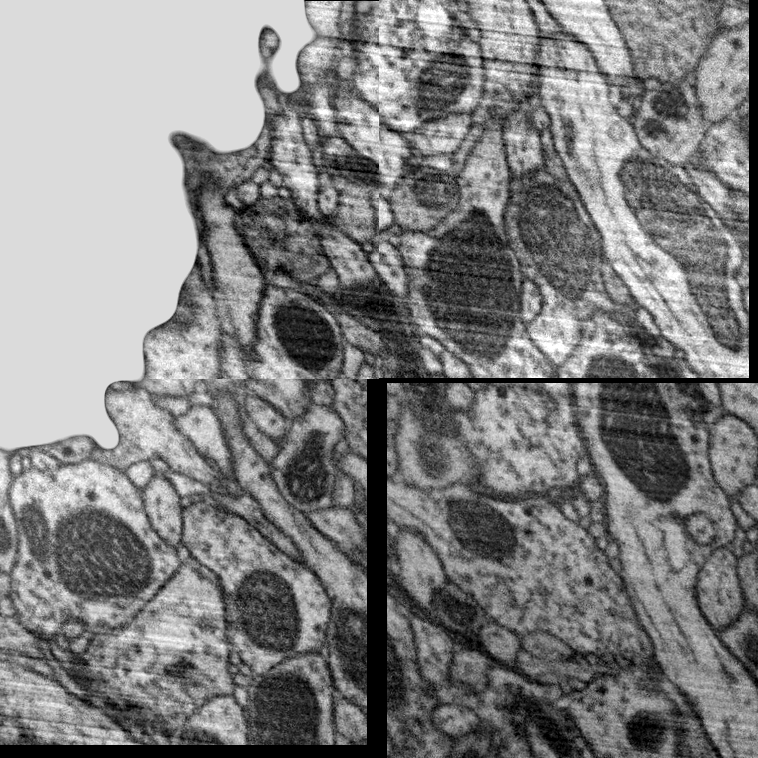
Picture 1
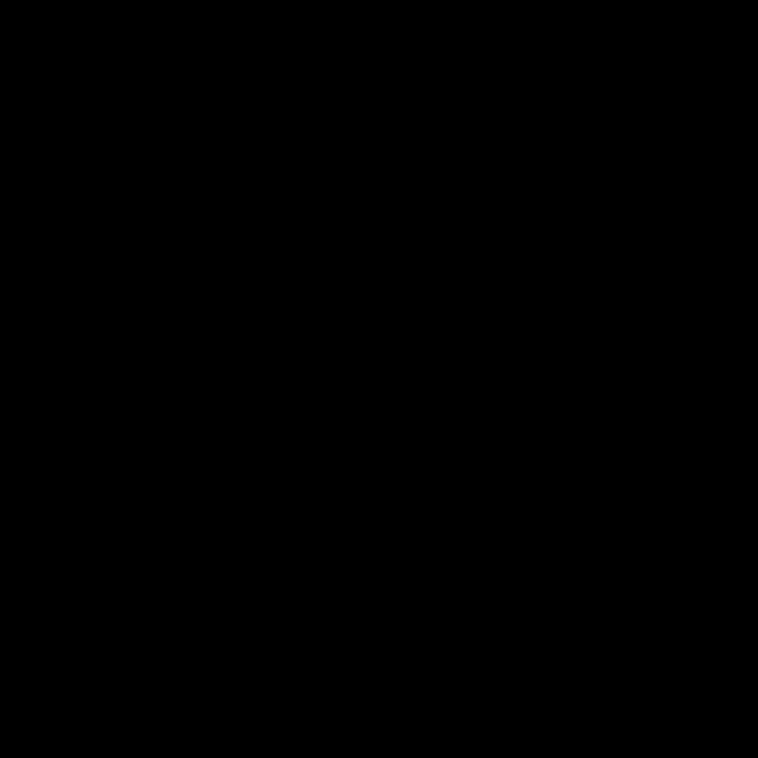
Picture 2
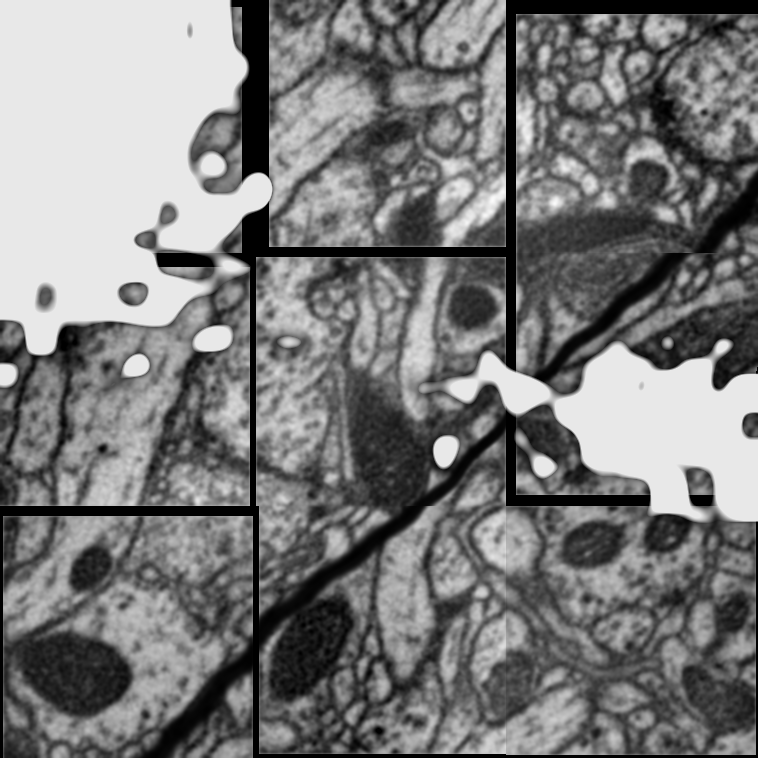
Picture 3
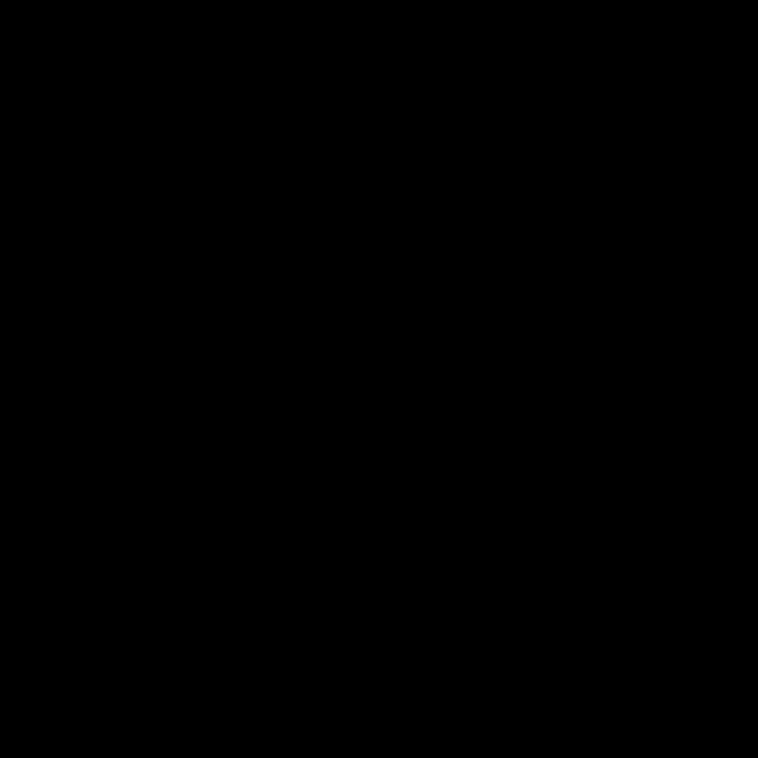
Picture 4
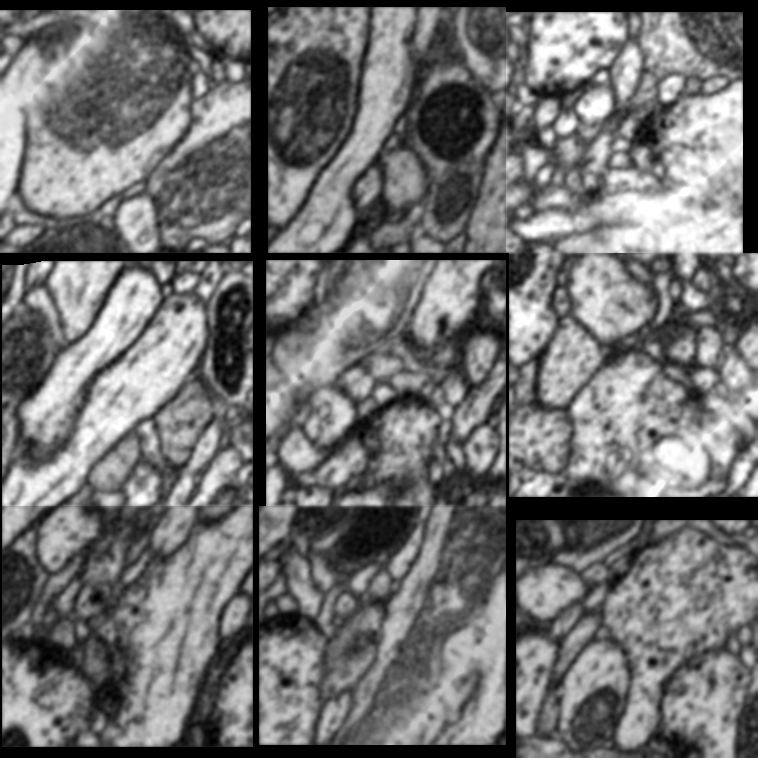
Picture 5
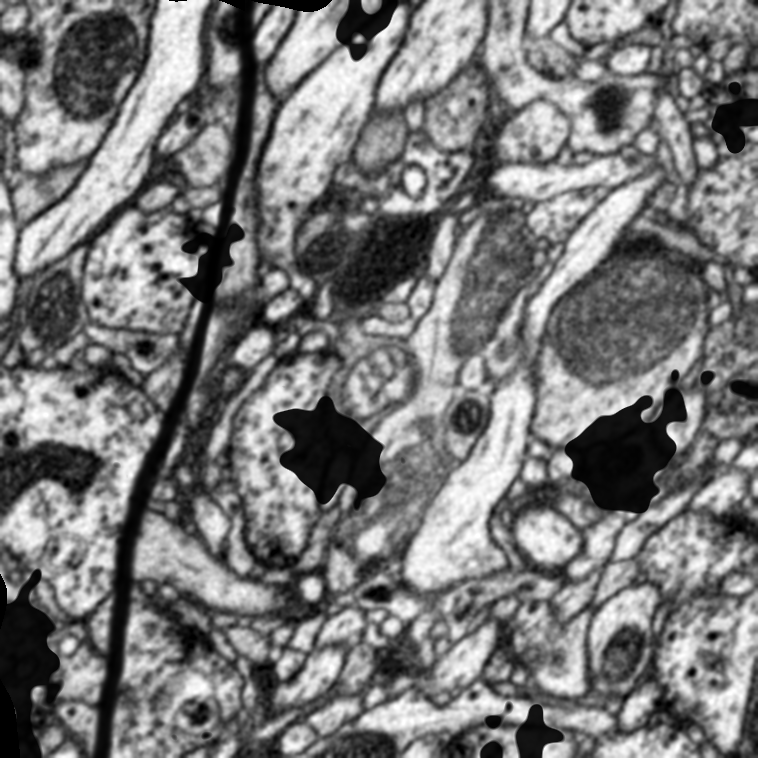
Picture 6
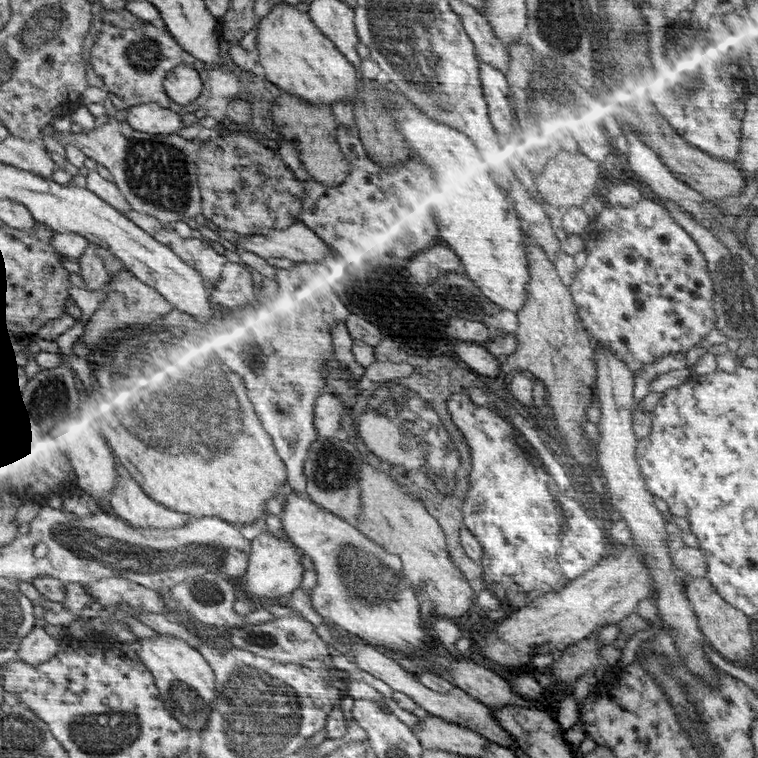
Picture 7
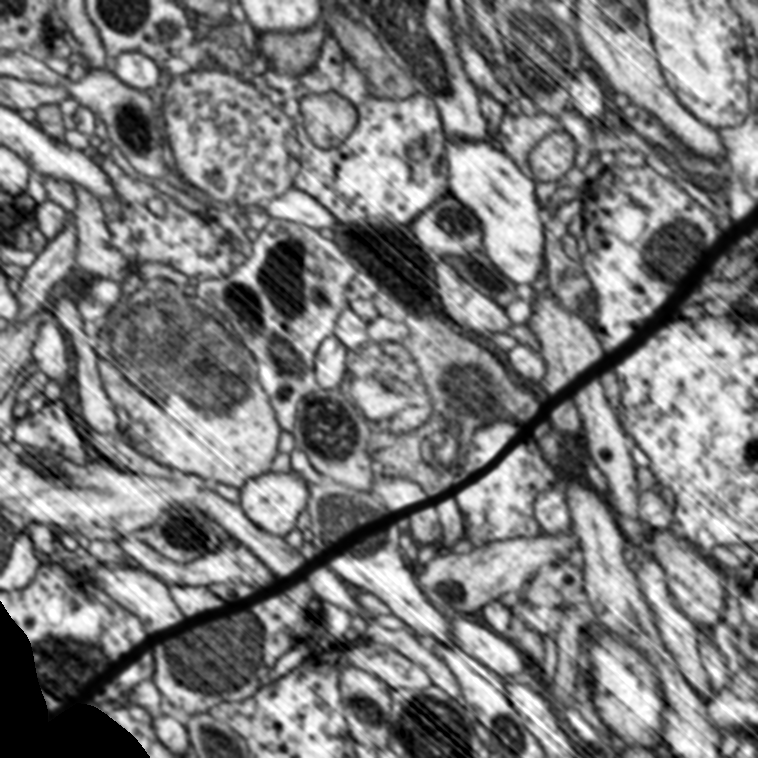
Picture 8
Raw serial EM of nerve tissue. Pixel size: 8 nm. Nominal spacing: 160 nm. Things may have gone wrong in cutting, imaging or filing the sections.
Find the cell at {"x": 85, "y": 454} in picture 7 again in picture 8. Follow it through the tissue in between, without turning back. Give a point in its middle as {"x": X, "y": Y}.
{"x": 48, "y": 349}

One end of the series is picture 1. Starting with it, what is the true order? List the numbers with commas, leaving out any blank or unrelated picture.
1, 3, 5, 6, 7, 8

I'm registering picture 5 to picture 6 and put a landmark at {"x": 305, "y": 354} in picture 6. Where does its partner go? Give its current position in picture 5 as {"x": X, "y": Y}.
{"x": 285, "y": 625}

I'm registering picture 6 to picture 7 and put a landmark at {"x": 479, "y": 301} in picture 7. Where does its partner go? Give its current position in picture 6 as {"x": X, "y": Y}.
{"x": 286, "y": 267}

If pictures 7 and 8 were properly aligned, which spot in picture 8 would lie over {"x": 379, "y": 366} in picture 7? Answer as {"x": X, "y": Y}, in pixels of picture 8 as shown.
{"x": 370, "y": 322}

